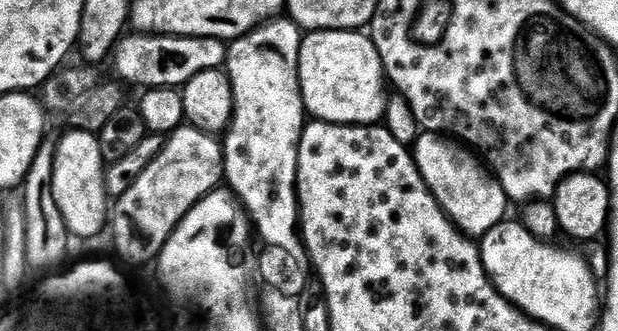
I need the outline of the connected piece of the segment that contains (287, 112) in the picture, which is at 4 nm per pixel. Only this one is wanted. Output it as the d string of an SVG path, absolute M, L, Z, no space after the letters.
M281 16L242 38L232 39L227 50L227 73L233 89L233 121L223 138L224 181L244 206L256 237L258 234L266 247L275 248L284 236L290 250L299 254L303 239L298 233L297 145L307 125L299 84L302 37L301 27Z

